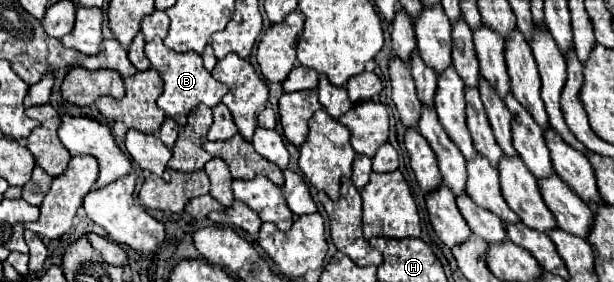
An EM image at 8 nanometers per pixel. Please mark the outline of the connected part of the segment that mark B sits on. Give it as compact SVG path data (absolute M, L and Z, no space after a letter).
M161 38L157 40L151 40L145 44L145 56L149 58L151 66L161 74L165 86L163 86L163 94L157 98L157 106L163 108L163 112L177 120L181 126L185 124L185 118L187 114L191 112L191 108L199 106L199 104L205 104L209 108L217 106L221 102L221 98L225 96L225 92L229 88L225 88L225 84L217 82L205 68L203 68L203 58L195 52L185 52L185 54L179 54L179 52L173 52L171 48L167 48L163 44Z

